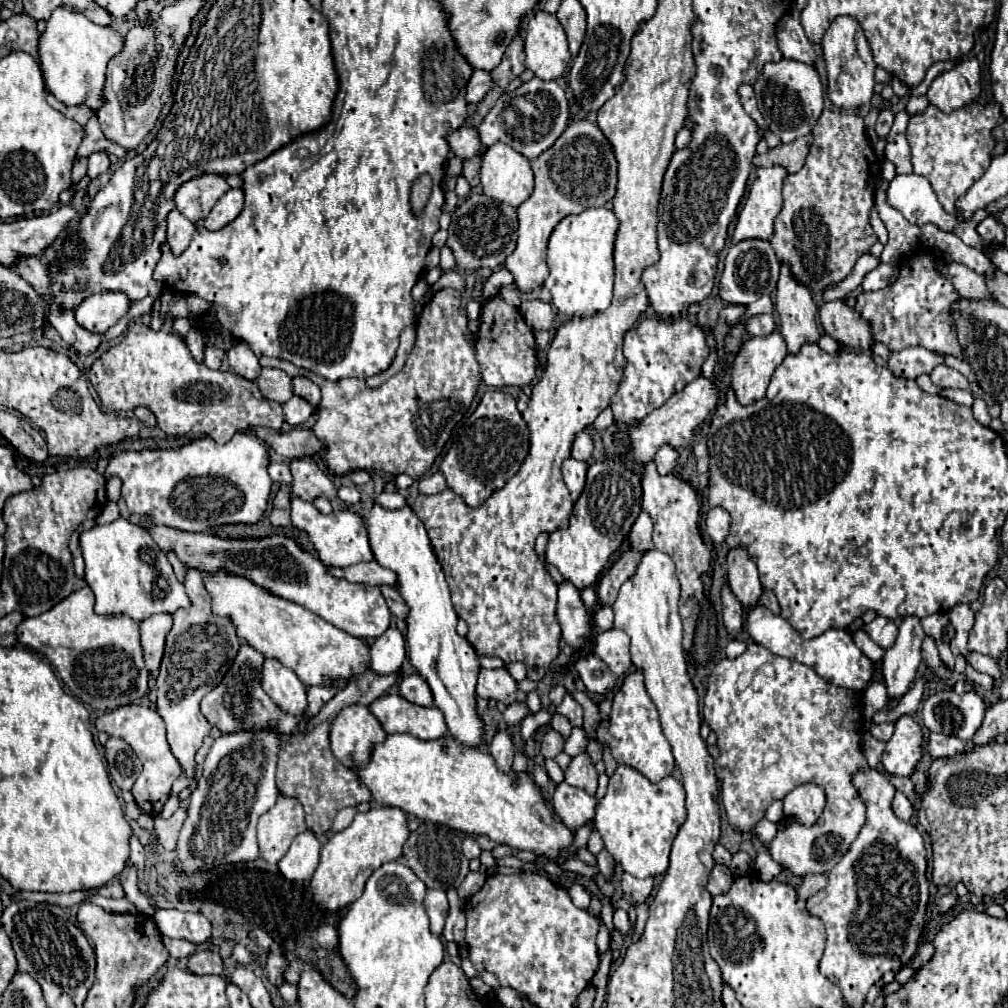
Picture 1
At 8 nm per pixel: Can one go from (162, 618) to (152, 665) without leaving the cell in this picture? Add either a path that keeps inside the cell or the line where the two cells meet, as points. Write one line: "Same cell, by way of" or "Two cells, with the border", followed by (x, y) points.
Same cell, by way of (157, 642)

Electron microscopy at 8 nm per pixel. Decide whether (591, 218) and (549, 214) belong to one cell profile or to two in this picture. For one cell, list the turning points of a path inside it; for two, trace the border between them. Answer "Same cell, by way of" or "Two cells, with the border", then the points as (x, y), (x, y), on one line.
Two cells, with the border (544, 285), (545, 279), (549, 276), (546, 250), (555, 227), (565, 217), (578, 215), (591, 207), (604, 207)

